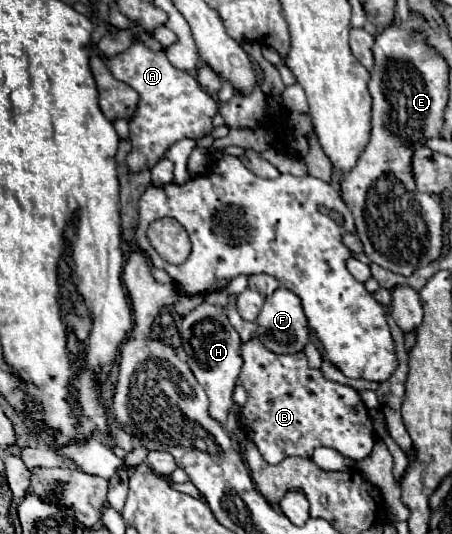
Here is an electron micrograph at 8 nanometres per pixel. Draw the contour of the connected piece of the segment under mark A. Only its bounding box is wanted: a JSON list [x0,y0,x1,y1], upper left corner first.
[107,43,217,173]

